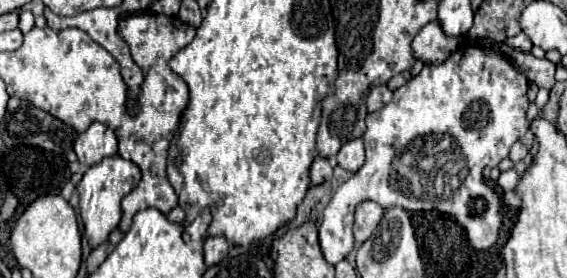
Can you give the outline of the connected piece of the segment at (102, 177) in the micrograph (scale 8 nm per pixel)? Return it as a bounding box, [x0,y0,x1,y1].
[76,155,142,249]

